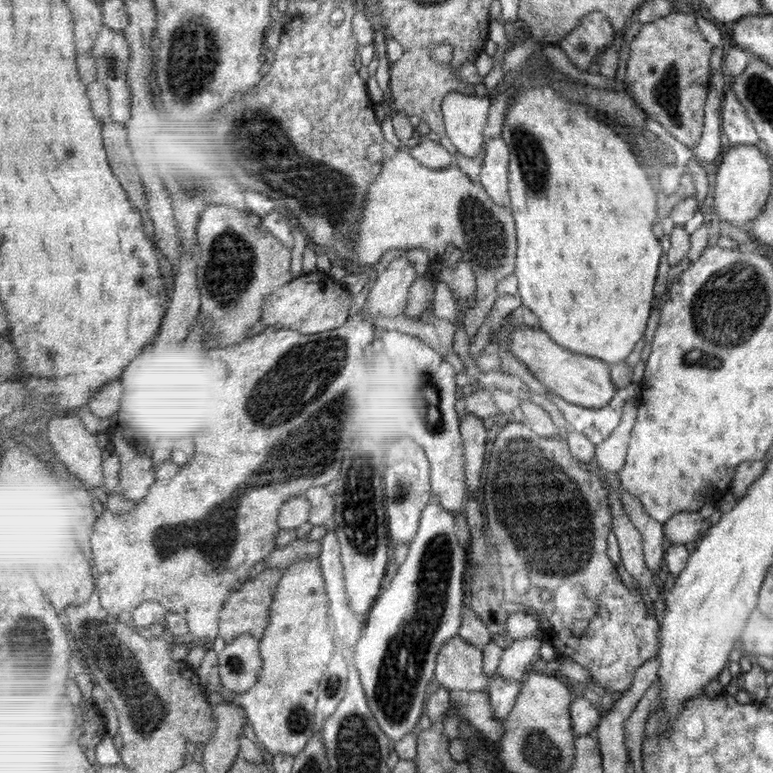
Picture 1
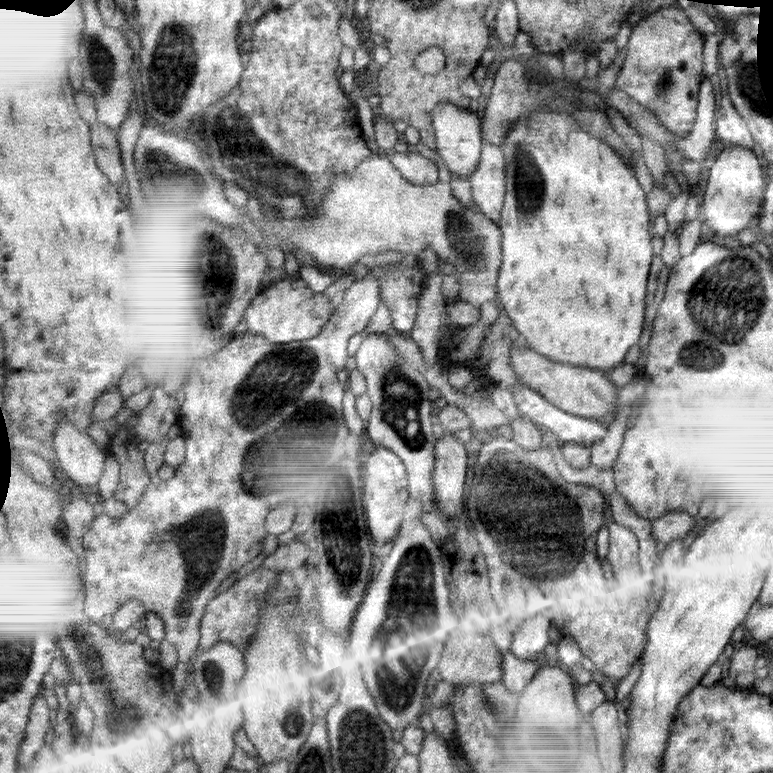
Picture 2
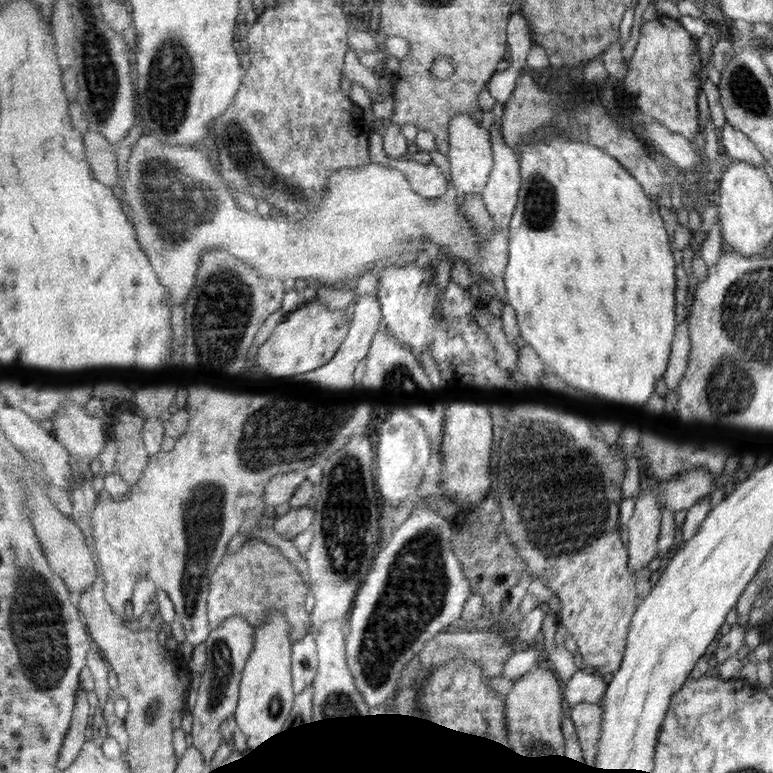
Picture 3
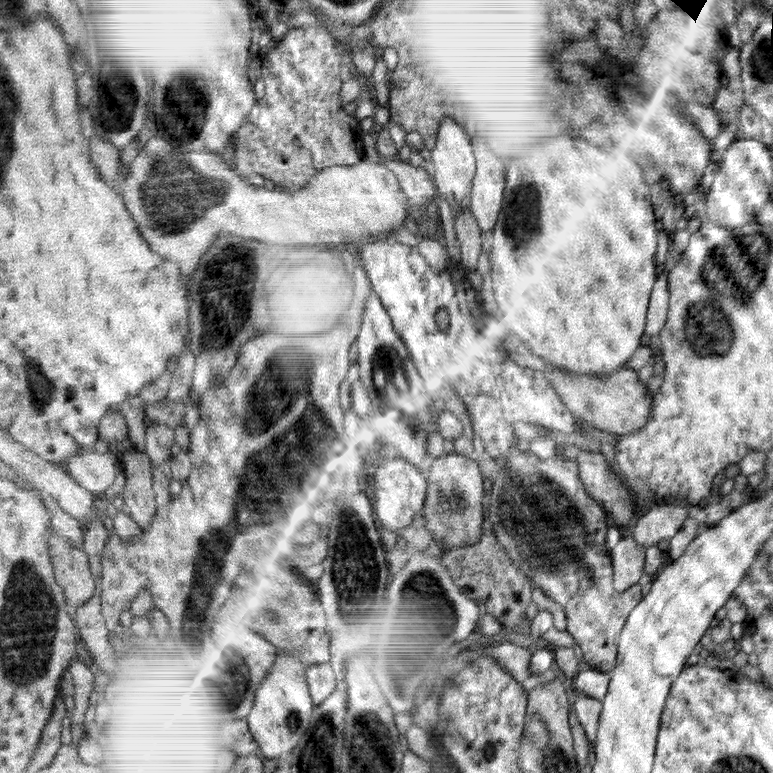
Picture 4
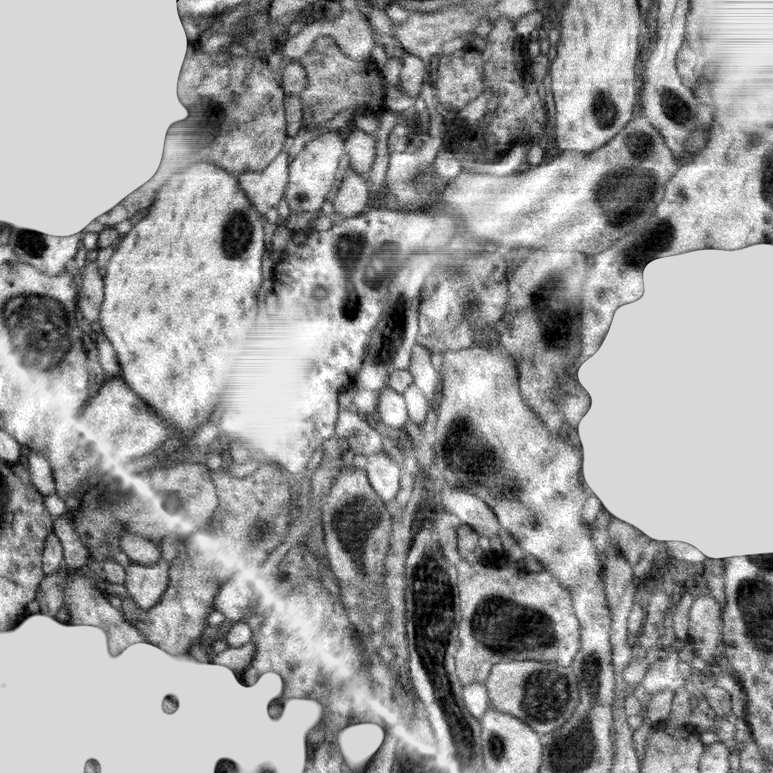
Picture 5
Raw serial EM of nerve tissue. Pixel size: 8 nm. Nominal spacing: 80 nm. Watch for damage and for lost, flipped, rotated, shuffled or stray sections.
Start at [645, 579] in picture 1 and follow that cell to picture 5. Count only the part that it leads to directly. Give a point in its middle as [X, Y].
[144, 583]

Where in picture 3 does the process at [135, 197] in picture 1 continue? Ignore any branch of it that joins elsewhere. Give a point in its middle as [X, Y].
[101, 154]

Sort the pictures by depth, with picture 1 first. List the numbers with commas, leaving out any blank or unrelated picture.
1, 2, 3, 4, 5

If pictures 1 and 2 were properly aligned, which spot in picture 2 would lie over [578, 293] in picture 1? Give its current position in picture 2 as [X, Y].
[567, 301]

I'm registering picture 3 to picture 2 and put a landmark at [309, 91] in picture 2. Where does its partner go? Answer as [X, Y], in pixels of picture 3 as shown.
[313, 92]

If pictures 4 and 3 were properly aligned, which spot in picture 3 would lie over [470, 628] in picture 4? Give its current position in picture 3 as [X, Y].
[459, 609]

